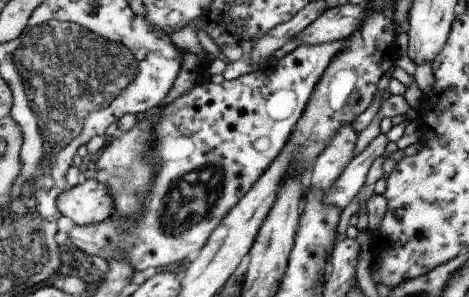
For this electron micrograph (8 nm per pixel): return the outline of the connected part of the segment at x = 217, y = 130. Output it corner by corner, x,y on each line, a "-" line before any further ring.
343,41
299,45
273,68
259,69
221,84
208,82
198,85
176,102
163,105
164,120
154,132
158,142
154,145
152,157
160,157
161,161
156,167
156,180
143,217
139,221
133,218
131,221
113,221
110,218
100,224
76,225
64,237
89,256
99,255
105,260
123,257
131,261
137,271
180,264
193,252
201,252
231,210
254,188
288,146
315,84
343,48

